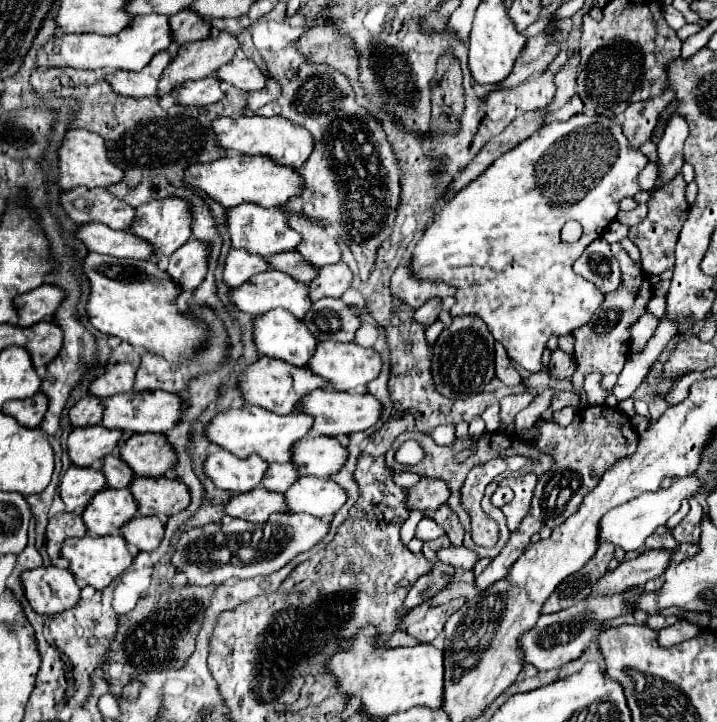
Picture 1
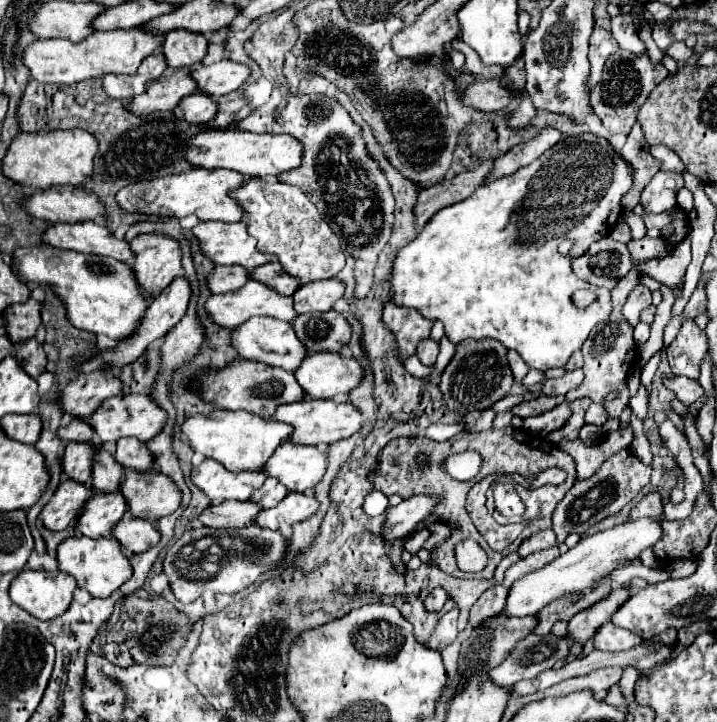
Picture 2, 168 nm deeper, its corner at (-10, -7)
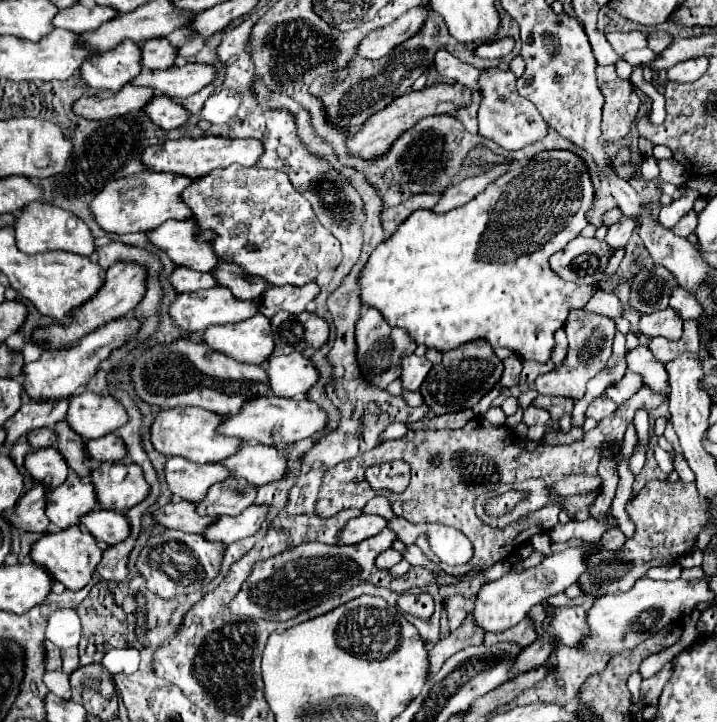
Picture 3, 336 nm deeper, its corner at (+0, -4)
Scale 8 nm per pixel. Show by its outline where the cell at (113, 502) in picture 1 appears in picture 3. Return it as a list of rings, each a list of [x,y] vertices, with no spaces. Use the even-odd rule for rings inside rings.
[[[70,472],[62,486],[46,492],[46,516],[60,530],[80,524],[80,518],[94,506],[94,486],[76,472]]]

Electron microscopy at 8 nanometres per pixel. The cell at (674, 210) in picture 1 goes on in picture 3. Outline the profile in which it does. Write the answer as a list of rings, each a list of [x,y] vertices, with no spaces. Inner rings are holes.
[[[626,372],[626,376],[620,380],[620,382],[616,382],[616,384],[612,384],[604,394],[606,396],[610,396],[616,404],[622,404],[626,398],[630,398],[638,388],[642,386],[642,380],[640,380],[640,376],[638,374],[634,374],[634,372]]]

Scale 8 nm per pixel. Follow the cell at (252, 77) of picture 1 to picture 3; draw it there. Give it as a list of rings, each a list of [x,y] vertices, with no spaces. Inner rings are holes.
[[[186,64],[184,68],[168,68],[168,70],[142,70],[136,80],[130,80],[134,86],[146,86],[154,92],[184,100],[196,92],[200,92],[206,84],[216,78],[216,70],[206,64]]]

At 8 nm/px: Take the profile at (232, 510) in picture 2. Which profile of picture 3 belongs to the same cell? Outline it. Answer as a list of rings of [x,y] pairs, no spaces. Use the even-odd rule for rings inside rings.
[[[168,502],[166,506],[158,508],[152,512],[152,518],[170,530],[182,530],[182,532],[192,532],[192,534],[202,534],[214,516],[200,516],[196,514],[196,504],[192,502]]]

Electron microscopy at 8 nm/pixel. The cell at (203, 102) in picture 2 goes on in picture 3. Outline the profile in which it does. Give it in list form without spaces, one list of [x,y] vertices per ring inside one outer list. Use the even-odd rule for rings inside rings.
[[[154,96],[144,106],[144,114],[148,114],[148,118],[164,130],[174,130],[188,122],[188,112],[184,106],[172,102],[168,96]]]

